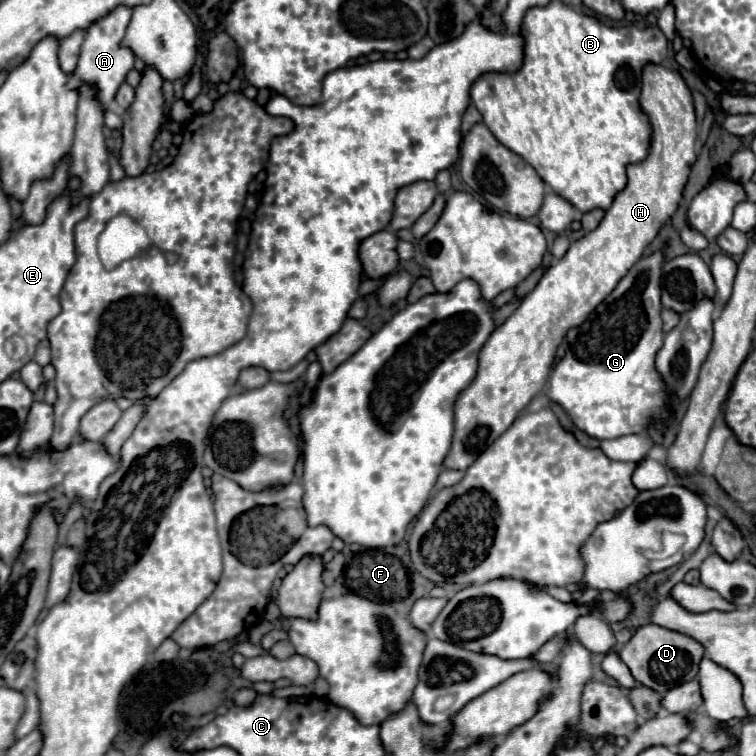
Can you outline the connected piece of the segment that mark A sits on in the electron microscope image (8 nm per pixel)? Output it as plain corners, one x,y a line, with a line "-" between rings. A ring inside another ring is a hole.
116,6
112,12
108,12
106,16
102,16
100,20
96,20
94,24
88,26
86,36
84,36
84,44
82,44
82,50
80,50
78,66
76,66
76,70
74,70
74,74
68,82
68,88
80,88
80,82
94,84
98,88
98,98
100,98
104,110
114,100
114,94
116,94
118,86
124,82
126,74
134,68
132,50
122,46
130,16
132,16
130,6

